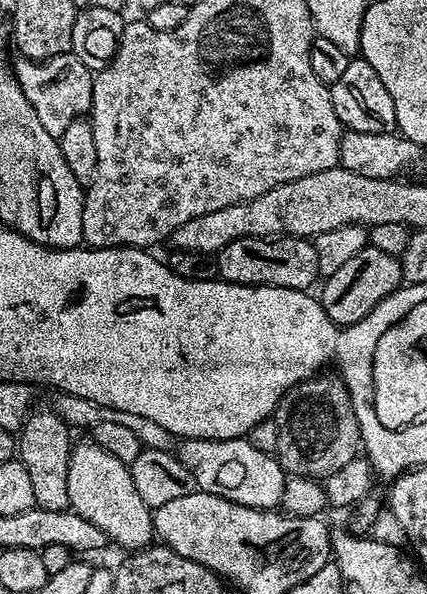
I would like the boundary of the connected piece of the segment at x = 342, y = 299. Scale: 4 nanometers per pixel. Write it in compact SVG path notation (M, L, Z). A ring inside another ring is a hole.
M367 244L363 250L356 252L356 256L352 256L352 260L347 260L337 272L332 272L332 276L324 279L320 301L331 320L338 326L348 327L364 320L364 316L368 316L368 312L372 312L380 300L384 300L403 282L401 261Z

